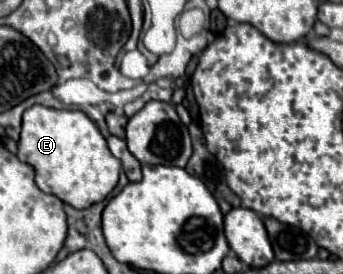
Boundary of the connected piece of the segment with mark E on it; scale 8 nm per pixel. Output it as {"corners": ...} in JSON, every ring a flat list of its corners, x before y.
{"corners":[[33,105,23,113,17,157,35,169,35,183,41,191,59,197,63,203,75,209,87,209,95,203,101,203,115,189,121,173,121,163,111,155,105,137,83,111,51,109,45,105]]}

